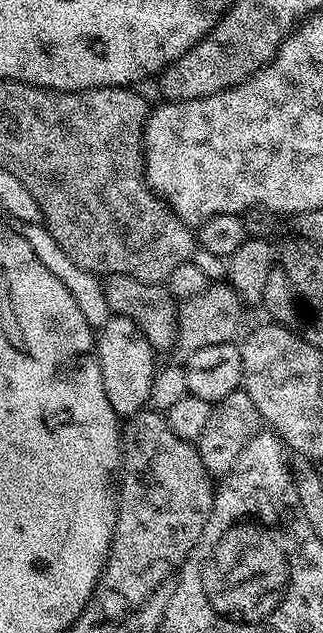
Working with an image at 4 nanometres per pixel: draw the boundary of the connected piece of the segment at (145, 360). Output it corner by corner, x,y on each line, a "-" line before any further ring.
113,316
112,319
99,327
96,338
96,355
102,368
102,388
106,388
106,400
110,400
110,408
114,408
116,417
127,420
134,414
139,414
141,410
149,405
152,396
152,381
158,369
157,351
153,350
150,340
142,336
138,324
134,324
128,318

